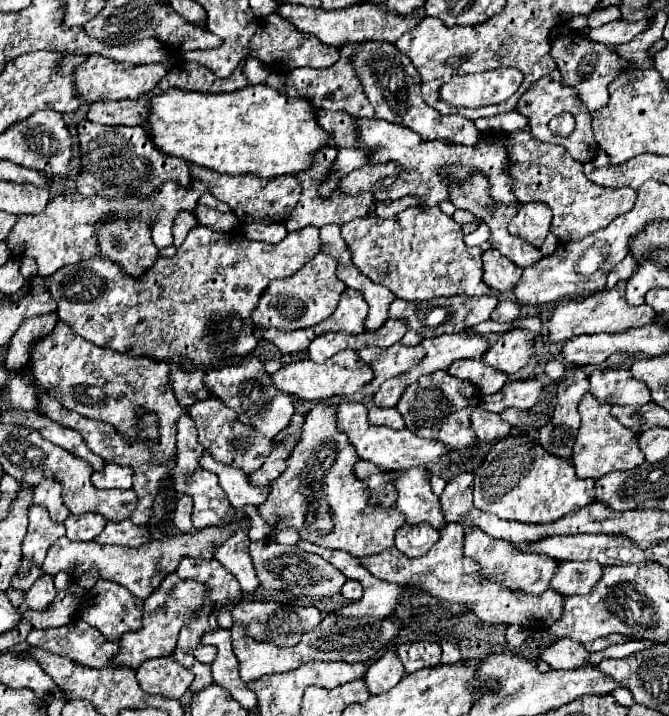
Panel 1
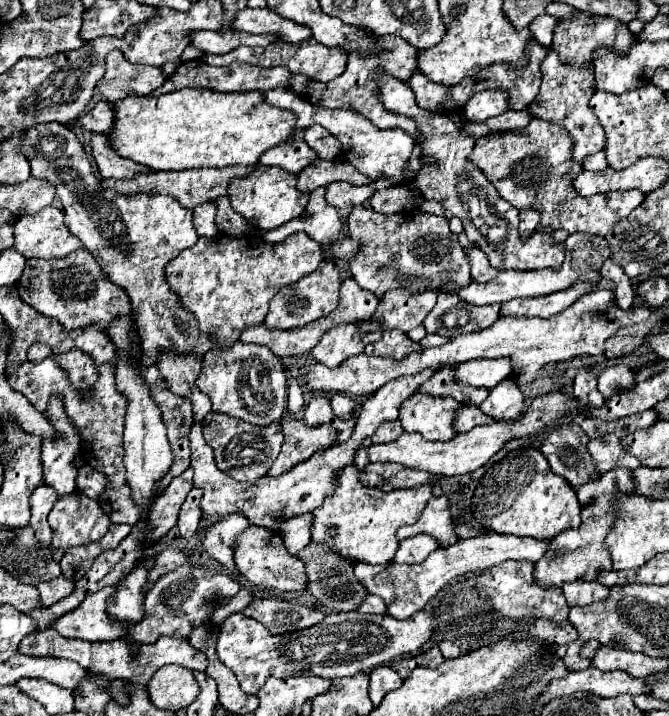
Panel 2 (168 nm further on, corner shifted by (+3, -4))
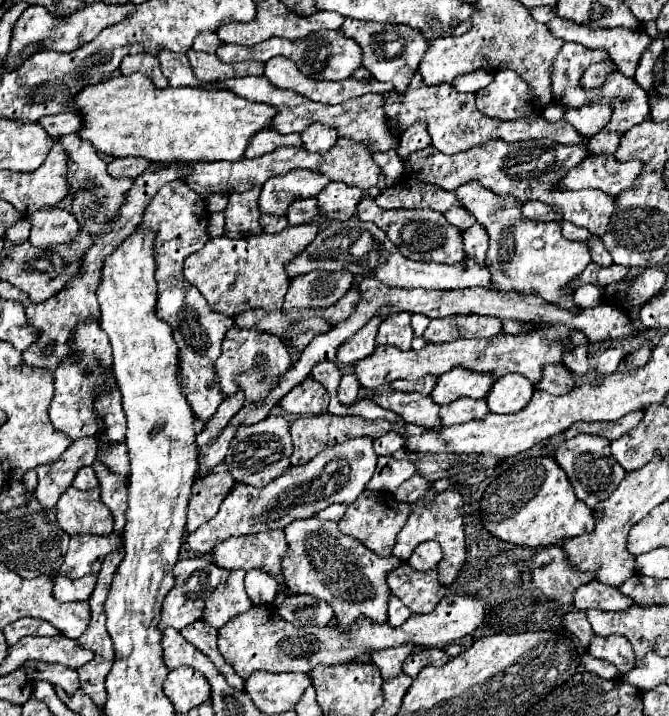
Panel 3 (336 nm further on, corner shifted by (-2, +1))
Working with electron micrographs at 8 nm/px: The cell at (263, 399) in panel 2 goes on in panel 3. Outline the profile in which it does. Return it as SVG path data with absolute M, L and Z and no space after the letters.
M231 328L223 340L223 354L215 364L217 376L221 380L221 390L225 392L225 396L229 398L235 392L243 390L247 402L257 402L261 398L267 398L271 390L277 386L277 380L289 368L291 368L291 356L281 338L261 332L257 328L251 330Z

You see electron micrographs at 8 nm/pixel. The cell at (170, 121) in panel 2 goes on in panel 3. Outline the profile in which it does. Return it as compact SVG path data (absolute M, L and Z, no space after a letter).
M143 74L133 76L113 76L101 84L83 88L75 100L75 112L81 116L83 126L79 136L89 140L97 152L107 156L125 158L139 156L151 162L215 162L215 160L243 160L243 152L249 138L263 130L271 118L277 114L269 104L249 102L229 90L211 88L189 88L189 86L167 86L163 90L155 88L153 82Z

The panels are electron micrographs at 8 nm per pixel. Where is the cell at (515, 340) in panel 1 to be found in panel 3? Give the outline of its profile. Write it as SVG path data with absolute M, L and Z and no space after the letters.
M453 368L439 376L431 398L439 406L451 404L457 398L485 398L493 382L495 380L489 378L489 374L467 372L467 368Z

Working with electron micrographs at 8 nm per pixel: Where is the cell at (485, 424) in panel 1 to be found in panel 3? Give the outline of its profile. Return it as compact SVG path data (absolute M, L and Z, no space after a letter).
M461 398L455 400L453 404L445 404L439 410L441 422L443 426L453 426L453 424L465 424L469 420L481 420L485 414L489 412L487 408L487 400L469 400L469 398Z

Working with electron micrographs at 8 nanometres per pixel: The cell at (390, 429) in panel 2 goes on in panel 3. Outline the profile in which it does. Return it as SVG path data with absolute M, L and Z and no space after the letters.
M389 432L389 434L385 434L385 436L381 436L381 438L377 438L375 442L373 442L373 448L375 448L375 452L379 454L379 456L391 456L397 448L401 448L405 444L405 440L397 434L397 432Z

